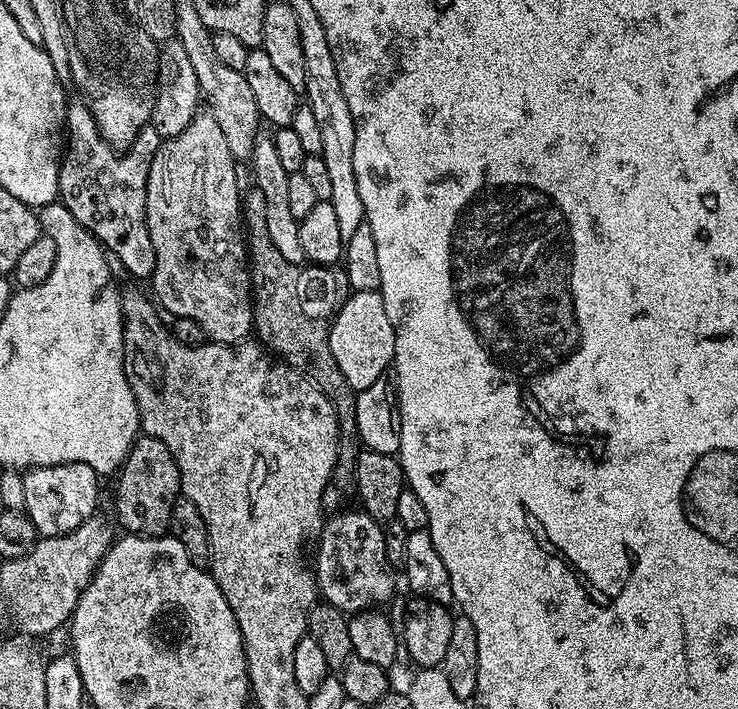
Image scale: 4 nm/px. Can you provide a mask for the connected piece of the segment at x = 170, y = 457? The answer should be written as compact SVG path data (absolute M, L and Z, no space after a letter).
M143 434L137 436L136 440L132 444L132 449L130 451L128 451L128 456L124 459L123 465L118 473L118 479L120 479L120 482L116 486L116 516L117 517L115 516L115 519L118 521L118 524L119 524L118 519L120 519L120 524L122 527L124 527L123 531L125 533L128 533L128 534L131 534L134 536L162 536L162 535L165 535L165 533L167 533L170 529L170 514L174 510L174 506L176 505L177 500L181 499L181 496L182 496L182 493L180 491L180 471L178 470L178 462L174 458L174 454L170 454L170 450L166 446L166 442L162 442L161 440L159 440L158 438L154 438L153 436L146 436Z

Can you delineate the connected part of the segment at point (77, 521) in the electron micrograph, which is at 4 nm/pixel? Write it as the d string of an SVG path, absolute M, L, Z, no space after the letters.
M47 464L27 469L23 477L26 486L24 509L41 537L70 534L70 530L78 530L82 522L97 515L102 480L88 464Z

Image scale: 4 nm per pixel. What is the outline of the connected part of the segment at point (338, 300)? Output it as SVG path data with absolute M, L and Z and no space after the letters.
M255 186L243 193L242 224L246 229L250 265L252 322L255 335L260 335L259 343L321 388L336 411L336 421L340 424L340 452L324 488L324 507L339 509L344 495L356 487L356 467L362 451L356 417L357 391L342 378L342 370L338 370L338 362L334 362L334 354L330 354L328 337L332 317L350 295L348 276L340 266L301 266L286 262L270 238L270 229L266 226L266 198Z

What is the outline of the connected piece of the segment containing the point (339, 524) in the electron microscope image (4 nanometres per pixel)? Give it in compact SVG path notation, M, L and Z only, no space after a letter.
M363 510L356 512L338 512L325 521L324 529L318 538L318 556L314 560L314 575L316 577L317 591L323 601L345 614L369 611L370 609L385 605L394 595L396 578L394 566L389 562L385 548L383 525L373 519Z

